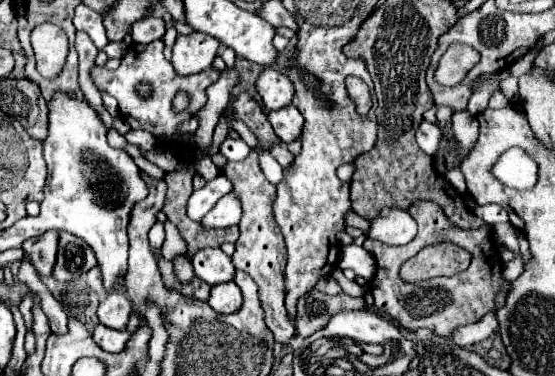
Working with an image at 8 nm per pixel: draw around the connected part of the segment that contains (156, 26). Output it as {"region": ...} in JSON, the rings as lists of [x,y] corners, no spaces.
{"region":[[[144,16],[132,24],[132,40],[136,44],[148,44],[152,40],[162,38],[166,32],[166,22],[156,16]]]}

